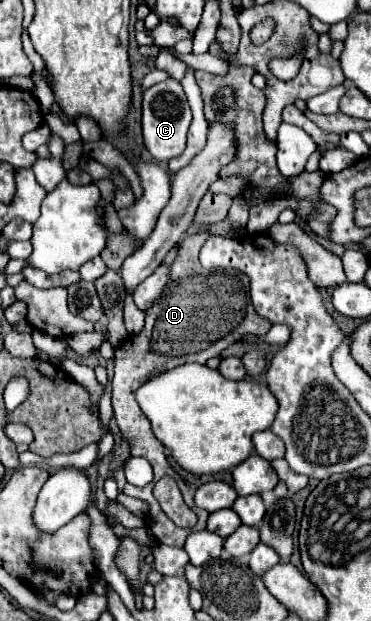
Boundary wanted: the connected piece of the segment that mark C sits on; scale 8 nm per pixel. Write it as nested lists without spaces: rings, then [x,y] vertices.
[[[168,78],[164,82],[154,84],[144,92],[144,102],[142,102],[142,132],[144,132],[144,144],[148,152],[160,160],[168,162],[170,158],[176,158],[184,152],[186,148],[186,134],[188,126],[192,120],[192,112],[186,100],[186,94],[182,90],[182,84],[176,82],[174,78]]]

